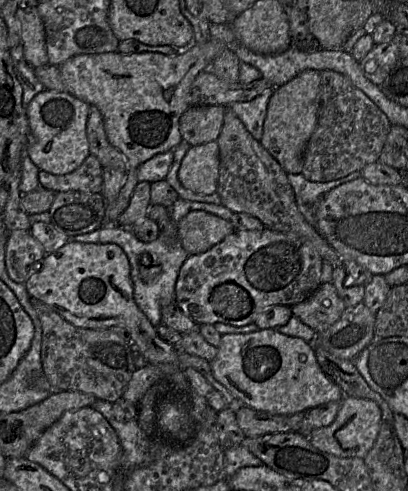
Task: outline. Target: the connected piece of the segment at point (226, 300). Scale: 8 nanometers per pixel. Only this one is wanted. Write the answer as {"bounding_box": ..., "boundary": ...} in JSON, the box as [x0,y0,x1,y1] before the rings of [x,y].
{"bounding_box":[211,282,253,320],"boundary":[[[233,282],[224,283],[214,289],[211,305],[222,317],[234,320],[248,316],[253,309],[249,293]]]}

